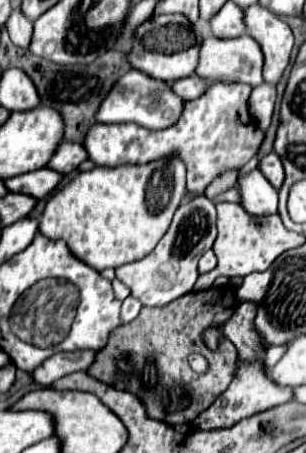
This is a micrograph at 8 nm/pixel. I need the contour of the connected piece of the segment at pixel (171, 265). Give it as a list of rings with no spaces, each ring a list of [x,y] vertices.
[[[205,195],[181,203],[171,221],[171,227],[157,243],[157,247],[147,257],[121,265],[117,269],[117,279],[123,281],[131,289],[131,295],[137,297],[145,307],[163,307],[173,299],[193,291],[193,285],[199,277],[197,261],[207,249],[213,247],[217,237],[215,221],[215,205]]]

